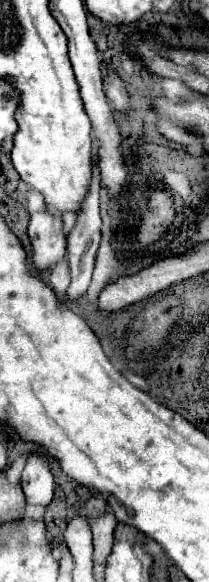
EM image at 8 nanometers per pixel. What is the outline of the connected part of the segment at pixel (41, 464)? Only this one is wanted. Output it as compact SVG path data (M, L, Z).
M38 452L30 454L26 468L22 472L22 488L28 504L42 504L42 506L50 504L54 494L54 476L50 470L48 456Z

